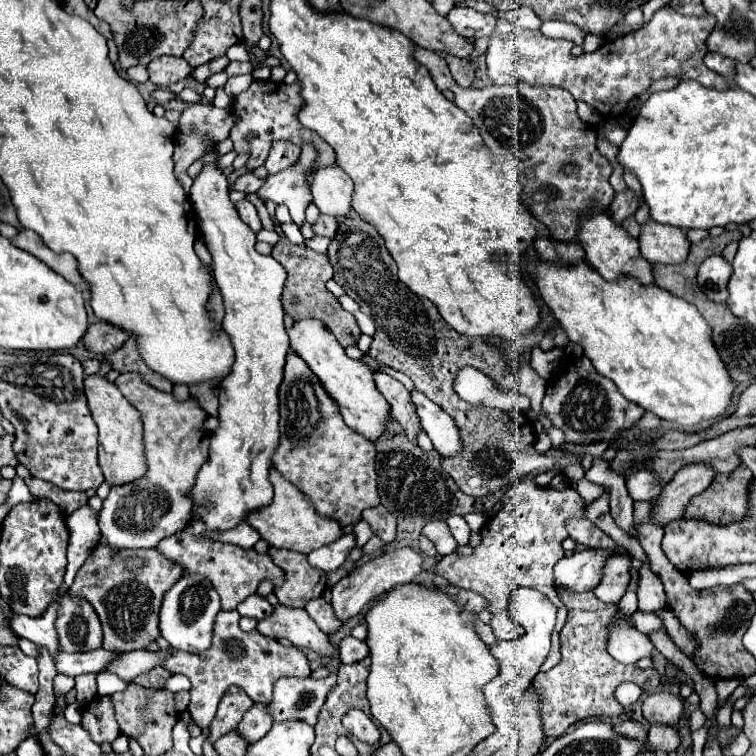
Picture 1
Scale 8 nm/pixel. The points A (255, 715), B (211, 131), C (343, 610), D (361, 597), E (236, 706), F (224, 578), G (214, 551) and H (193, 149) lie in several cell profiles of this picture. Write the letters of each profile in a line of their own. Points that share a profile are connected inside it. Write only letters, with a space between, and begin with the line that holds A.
A
B H
C D
E
F G

